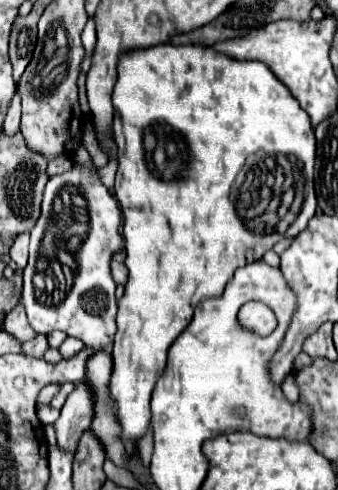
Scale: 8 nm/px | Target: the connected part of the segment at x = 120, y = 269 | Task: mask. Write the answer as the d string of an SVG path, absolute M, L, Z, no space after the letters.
M120 249L120 251L114 253L114 257L112 257L112 261L110 261L110 267L112 267L112 277L114 277L114 281L124 285L126 279L128 279L128 269L126 269L126 265L124 265L124 249Z

